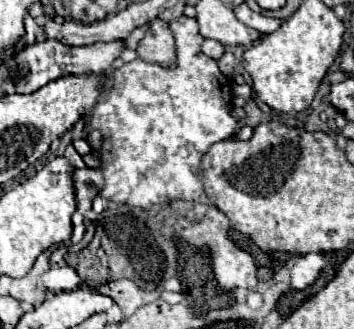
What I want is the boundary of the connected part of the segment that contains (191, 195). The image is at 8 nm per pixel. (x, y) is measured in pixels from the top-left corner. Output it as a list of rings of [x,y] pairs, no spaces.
[[[181,17],[181,19],[173,19],[169,23],[173,35],[175,35],[175,65],[159,65],[159,63],[145,63],[141,59],[135,59],[131,63],[125,63],[121,69],[115,69],[111,73],[111,77],[115,79],[115,85],[109,89],[107,85],[107,91],[105,95],[99,99],[99,103],[93,107],[91,111],[91,127],[93,129],[99,129],[103,133],[103,147],[101,147],[101,169],[103,169],[103,177],[105,177],[105,187],[101,189],[101,197],[105,199],[111,199],[111,201],[117,201],[117,203],[129,203],[129,205],[135,205],[135,207],[151,207],[151,205],[157,205],[157,203],[167,203],[167,201],[175,201],[175,199],[185,199],[185,201],[195,201],[201,193],[203,193],[203,183],[201,183],[201,177],[199,177],[199,163],[203,159],[203,155],[207,153],[207,149],[217,143],[217,141],[223,141],[223,139],[231,139],[233,133],[235,133],[235,127],[237,127],[237,121],[231,117],[232,97],[231,87],[229,87],[229,81],[225,81],[225,77],[221,75],[219,67],[217,67],[217,61],[215,59],[209,59],[203,51],[201,51],[201,43],[203,43],[203,37],[199,33],[199,27],[195,23],[195,19],[187,19],[187,17]]]

